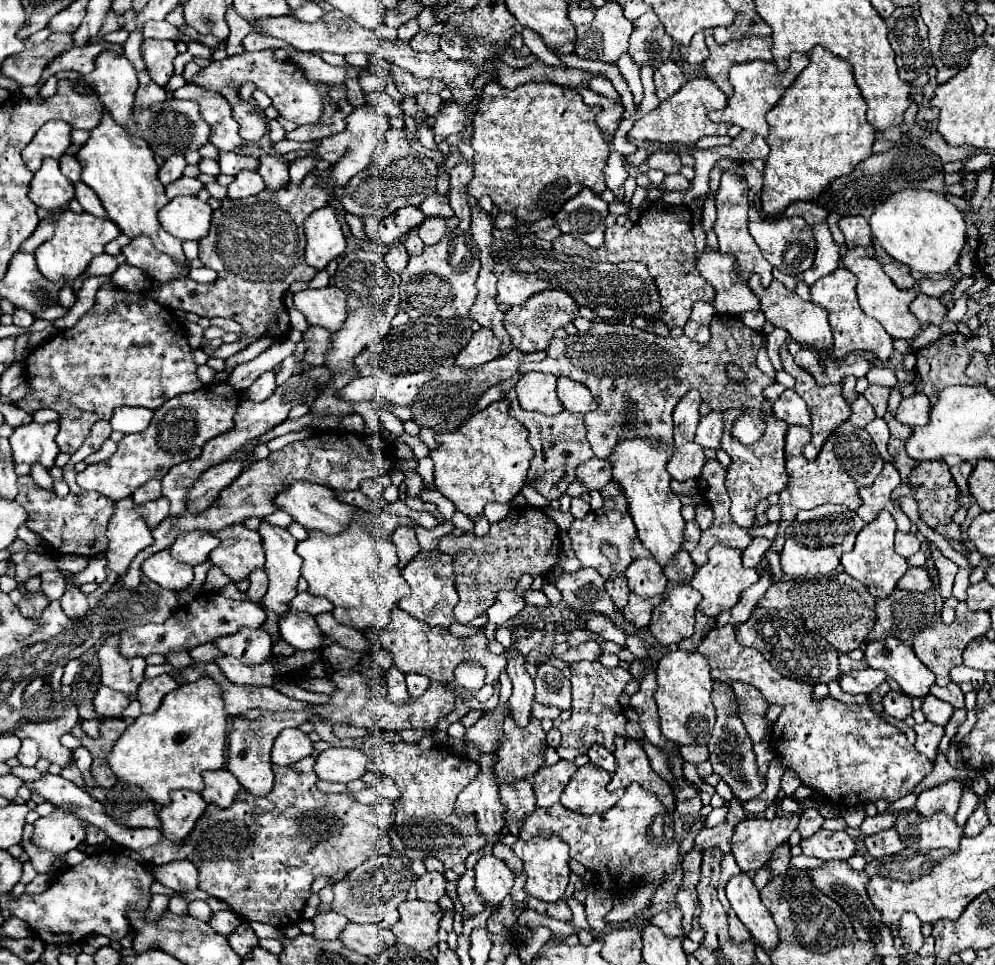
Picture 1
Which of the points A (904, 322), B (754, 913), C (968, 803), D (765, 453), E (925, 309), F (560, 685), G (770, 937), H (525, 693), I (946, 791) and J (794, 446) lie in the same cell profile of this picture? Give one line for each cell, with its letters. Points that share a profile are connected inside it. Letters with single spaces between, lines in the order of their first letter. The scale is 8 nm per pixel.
A
B G
C
D
E
F
H
I
J

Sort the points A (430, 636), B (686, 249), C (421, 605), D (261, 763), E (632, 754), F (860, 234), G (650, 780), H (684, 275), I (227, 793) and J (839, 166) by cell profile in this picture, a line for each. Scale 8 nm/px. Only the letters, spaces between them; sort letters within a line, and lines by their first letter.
A
B H
C
D
E G
F
I
J

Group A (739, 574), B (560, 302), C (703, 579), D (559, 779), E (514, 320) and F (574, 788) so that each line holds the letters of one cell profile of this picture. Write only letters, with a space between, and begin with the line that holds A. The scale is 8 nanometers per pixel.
A C
B E
D
F

